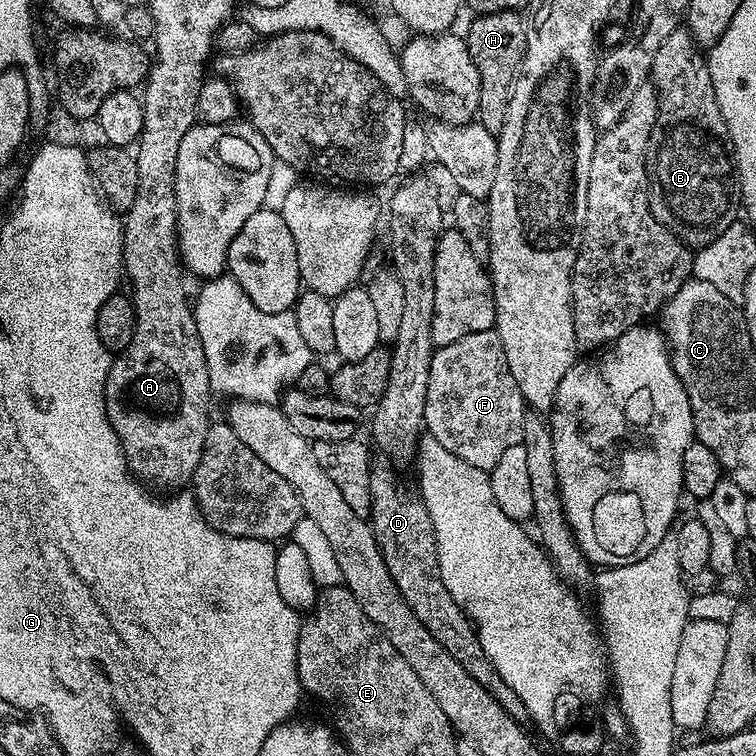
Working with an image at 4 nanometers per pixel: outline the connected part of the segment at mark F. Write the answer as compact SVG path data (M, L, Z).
M495 330L466 334L466 338L433 351L430 382L426 382L424 428L450 454L458 454L462 462L491 473L504 451L522 443L525 411L518 382L514 382L514 374L506 366L506 354Z

